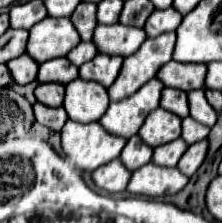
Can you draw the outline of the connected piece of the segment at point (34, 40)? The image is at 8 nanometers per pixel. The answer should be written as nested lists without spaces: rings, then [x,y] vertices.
[[[45,18],[29,30],[27,52],[39,64],[51,58],[67,56],[81,42],[71,18]]]

